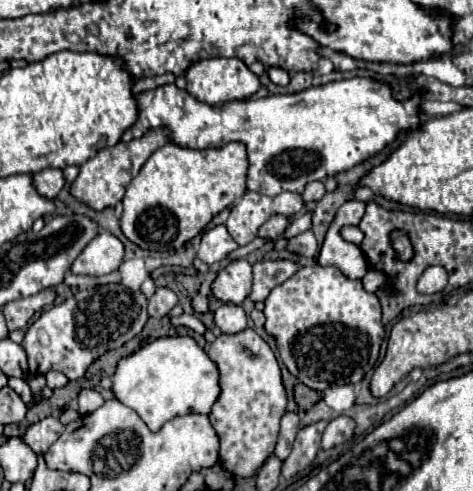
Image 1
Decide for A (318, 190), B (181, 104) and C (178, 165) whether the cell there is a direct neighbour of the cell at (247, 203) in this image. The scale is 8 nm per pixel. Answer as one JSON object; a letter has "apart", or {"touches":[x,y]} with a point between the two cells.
{"A":{"touches":[303,200]},"B":{"touches":[273,195]},"C":{"touches":[239,198]}}

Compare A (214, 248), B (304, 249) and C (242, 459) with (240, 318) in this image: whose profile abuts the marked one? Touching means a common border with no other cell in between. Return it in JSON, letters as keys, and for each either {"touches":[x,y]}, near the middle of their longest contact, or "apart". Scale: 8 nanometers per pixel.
{"A":"apart","B":"apart","C":{"touches":[236,333]}}

